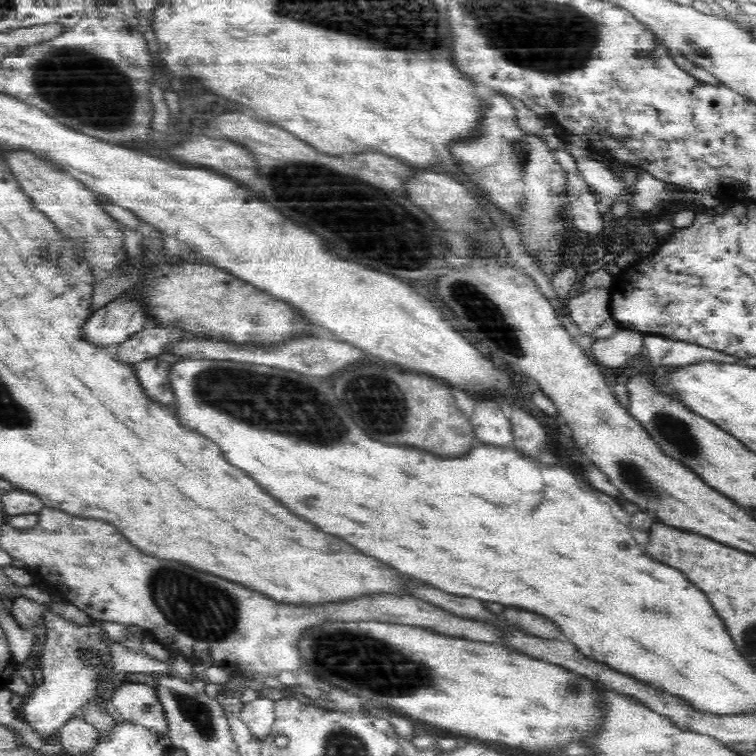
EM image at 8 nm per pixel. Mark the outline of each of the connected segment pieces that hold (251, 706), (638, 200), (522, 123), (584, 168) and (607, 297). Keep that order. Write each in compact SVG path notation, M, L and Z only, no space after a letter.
M258 697L243 703L239 715L242 724L250 731L253 742L260 742L271 733L275 723L274 702Z
M640 173L635 182L635 194L631 206L641 211L650 211L661 200L679 198L672 192L674 192L674 184L670 185L650 173Z
M512 97L512 102L512 106L516 107L518 105L516 119L521 130L524 130L527 134L542 136L546 144L554 151L565 149L567 144L557 136L554 127L550 127L542 118L537 116L534 110L524 106L522 100Z
M584 156L575 158L575 162L584 182L599 198L611 197L616 200L626 197L624 181L616 178L604 162Z
M594 287L581 295L571 295L566 301L574 326L587 337L586 342L589 342L594 330L604 324L604 320L612 317L611 298L610 287Z

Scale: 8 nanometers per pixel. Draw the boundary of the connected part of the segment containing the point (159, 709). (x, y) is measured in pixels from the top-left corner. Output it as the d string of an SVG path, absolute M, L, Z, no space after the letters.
M120 681L111 699L118 714L132 725L138 725L161 737L169 731L166 711L157 693L157 685Z

